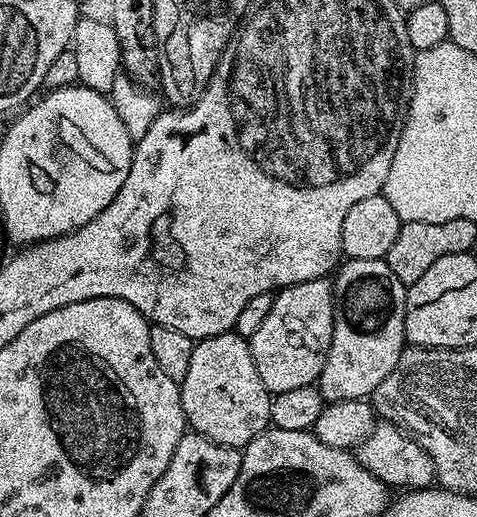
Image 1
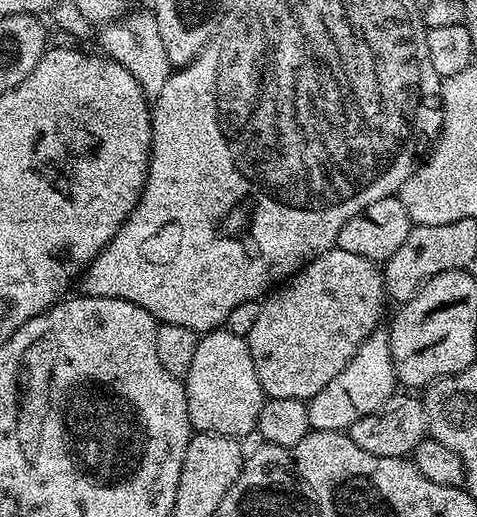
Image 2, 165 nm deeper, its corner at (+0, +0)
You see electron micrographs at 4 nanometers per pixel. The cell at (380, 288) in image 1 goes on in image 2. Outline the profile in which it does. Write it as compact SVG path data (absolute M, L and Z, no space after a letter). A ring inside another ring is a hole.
M384 330L371 332L364 339L358 354L350 358L346 370L336 375L327 386L322 386L318 394L307 401L310 414L310 429L318 432L344 432L358 418L374 414L397 391L398 381L392 365L392 355L388 345L388 333Z

